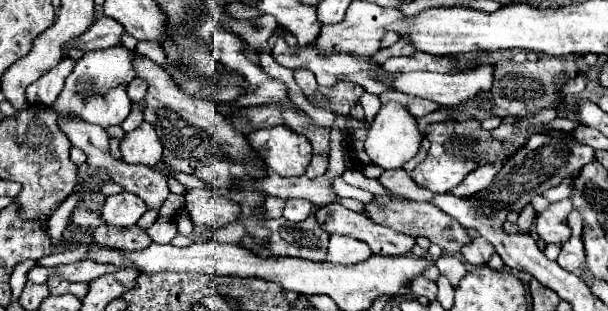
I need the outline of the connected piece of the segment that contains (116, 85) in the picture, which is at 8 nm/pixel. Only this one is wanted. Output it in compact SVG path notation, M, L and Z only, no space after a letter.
M116 44L106 50L86 52L80 60L76 60L72 74L66 78L66 86L60 98L56 100L54 110L58 114L74 114L86 122L92 122L104 128L118 126L130 114L132 102L128 102L126 88L138 76L134 68L136 56L138 56L136 50L128 50L122 44Z

